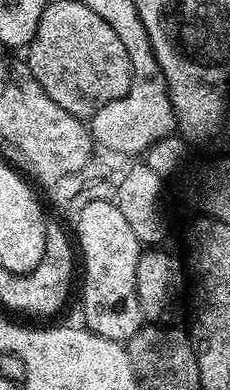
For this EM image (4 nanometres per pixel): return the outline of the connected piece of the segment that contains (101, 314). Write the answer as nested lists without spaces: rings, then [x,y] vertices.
[[[114,200],[85,203],[74,217],[73,237],[81,258],[81,277],[83,273],[83,294],[79,297],[82,324],[91,333],[126,343],[141,328],[139,300],[135,298],[135,267],[139,262],[141,243],[133,235],[129,223],[125,223]]]

